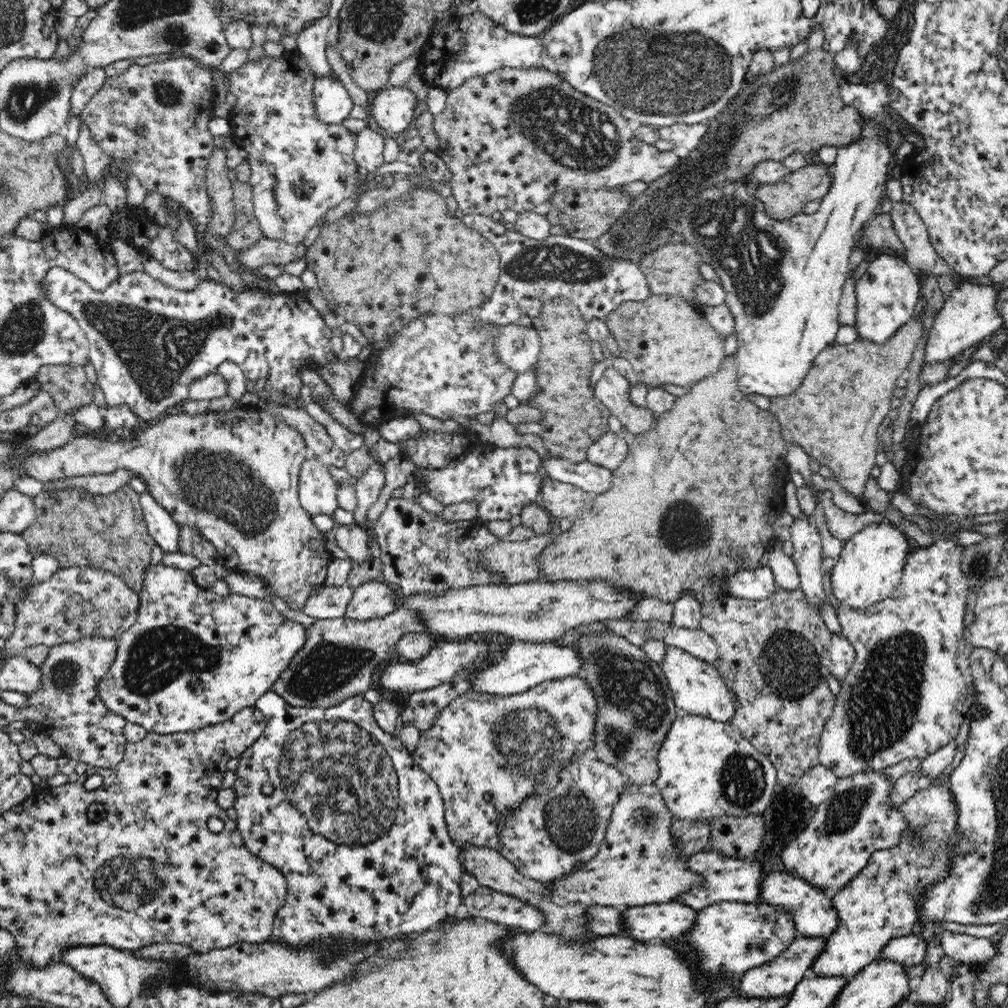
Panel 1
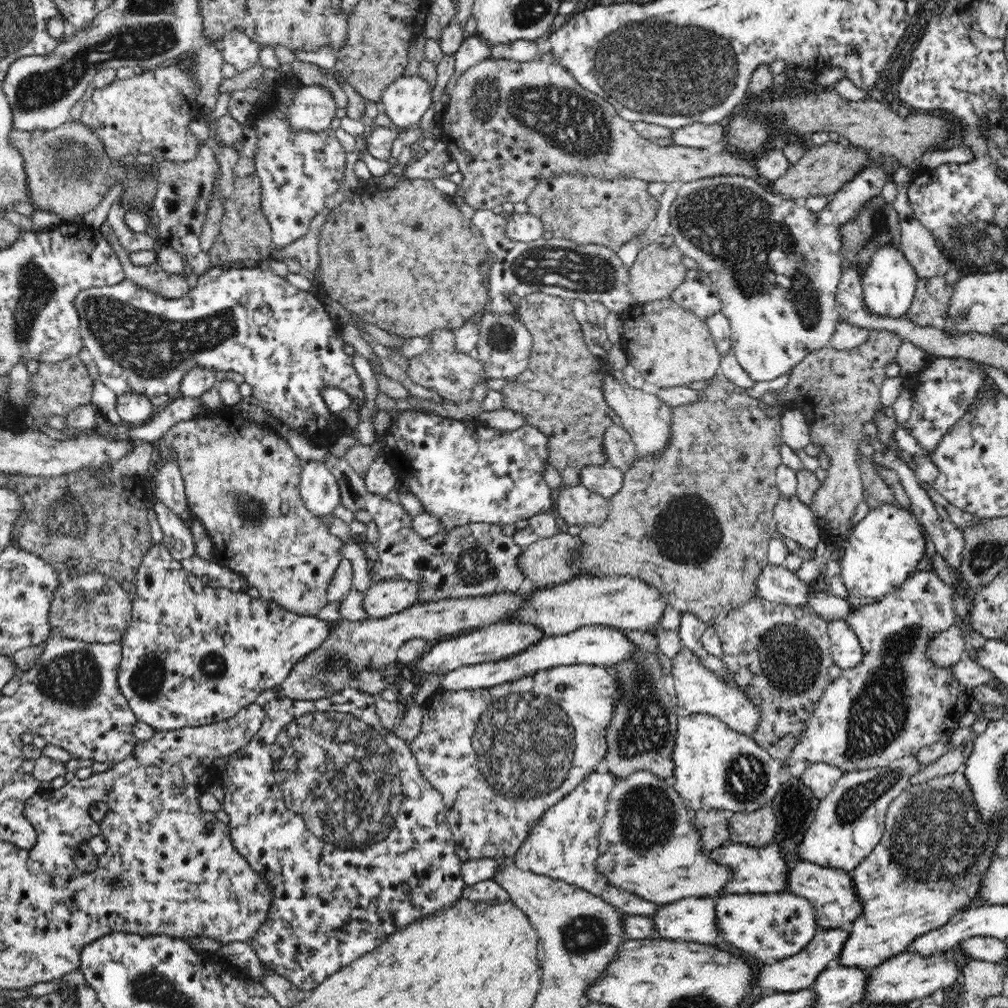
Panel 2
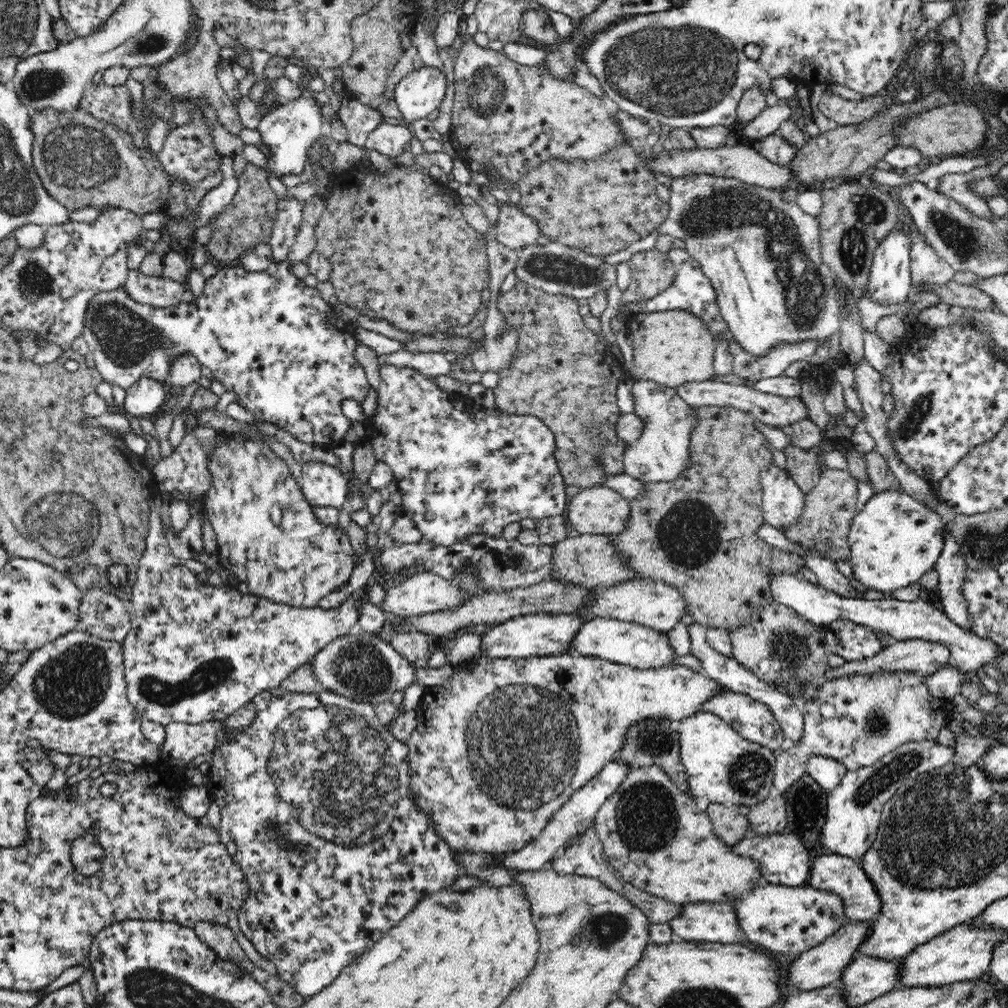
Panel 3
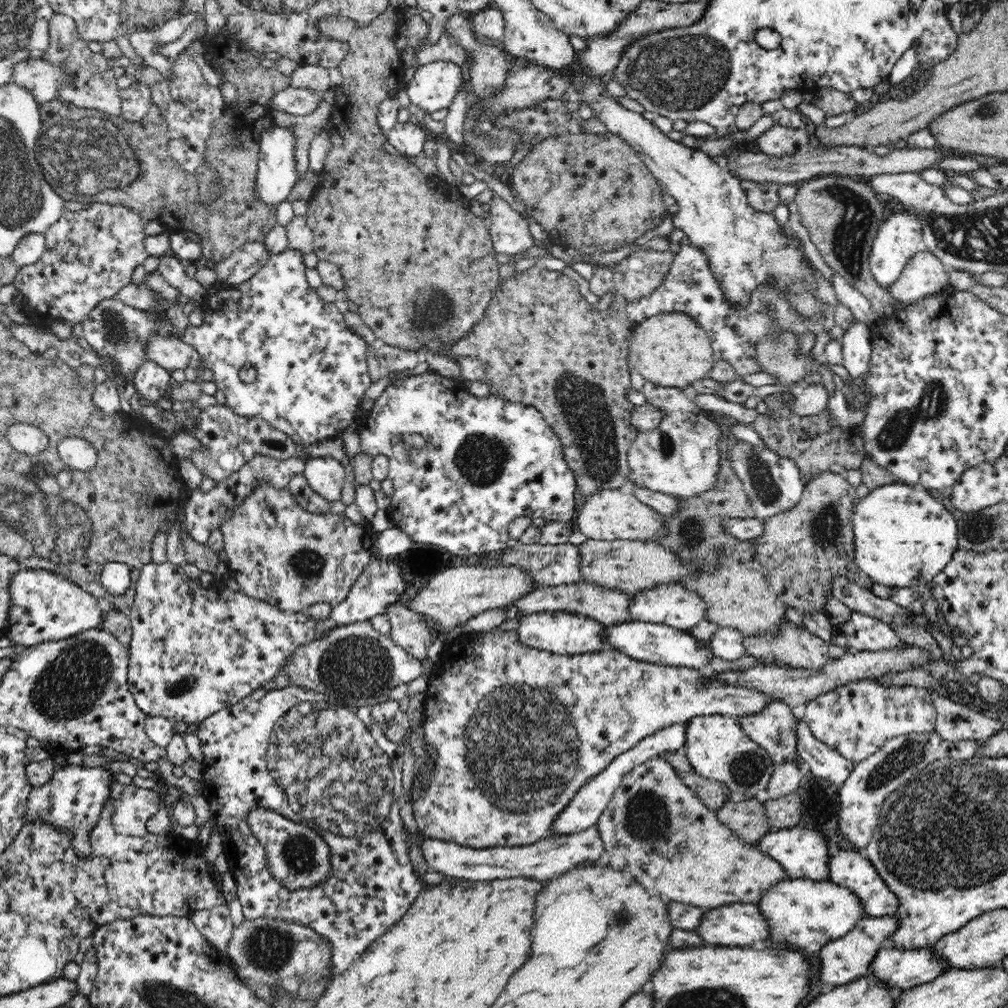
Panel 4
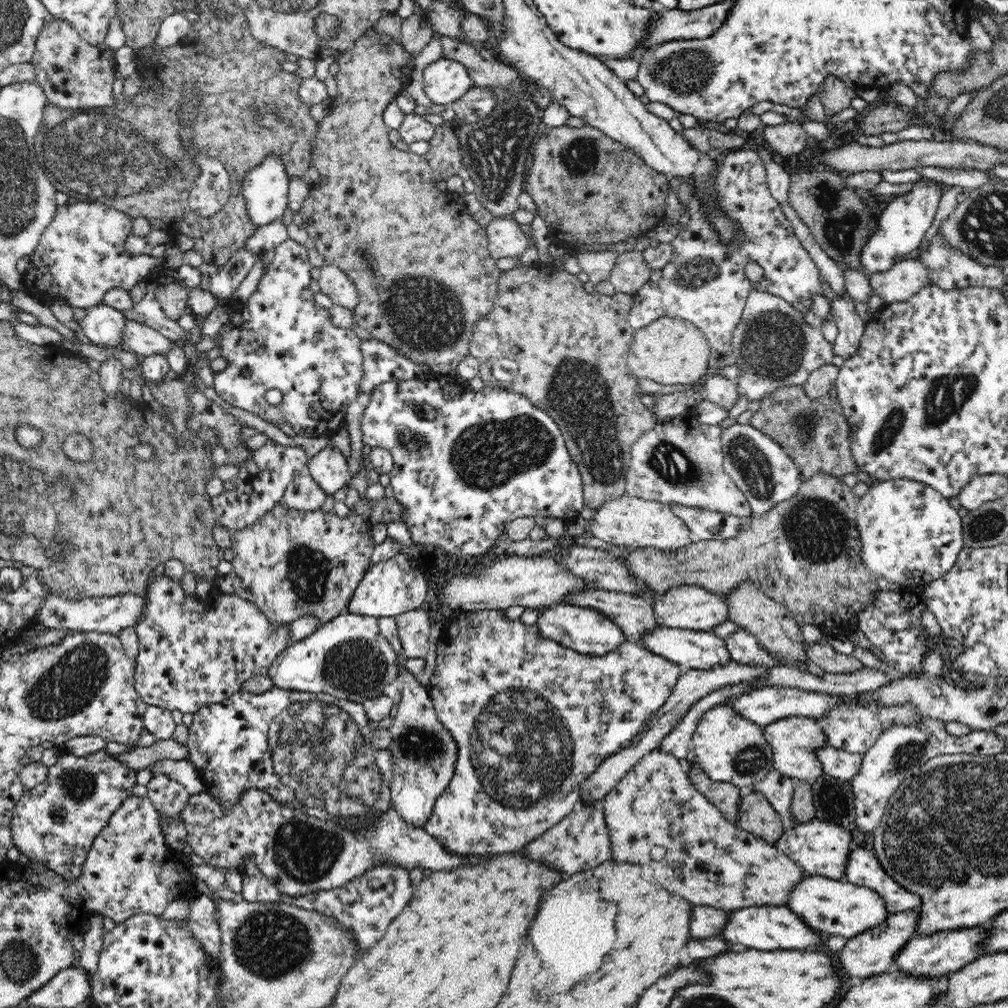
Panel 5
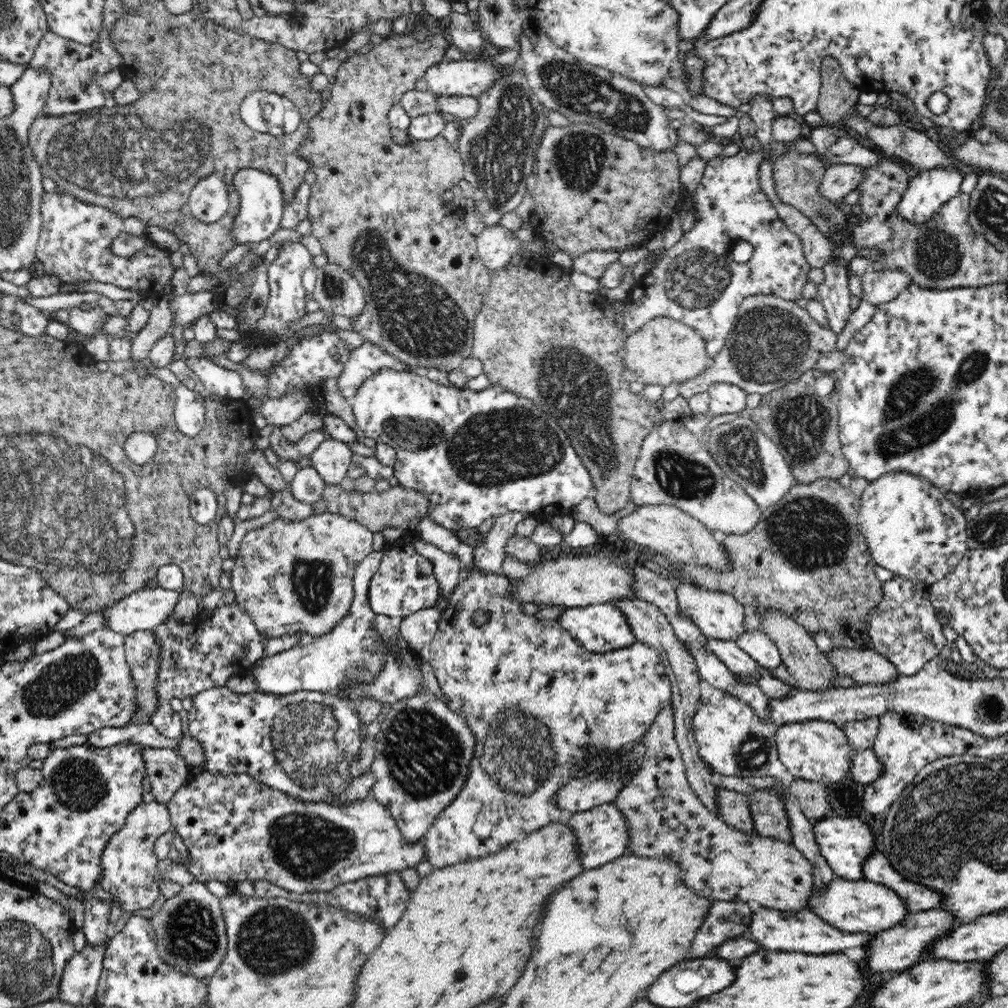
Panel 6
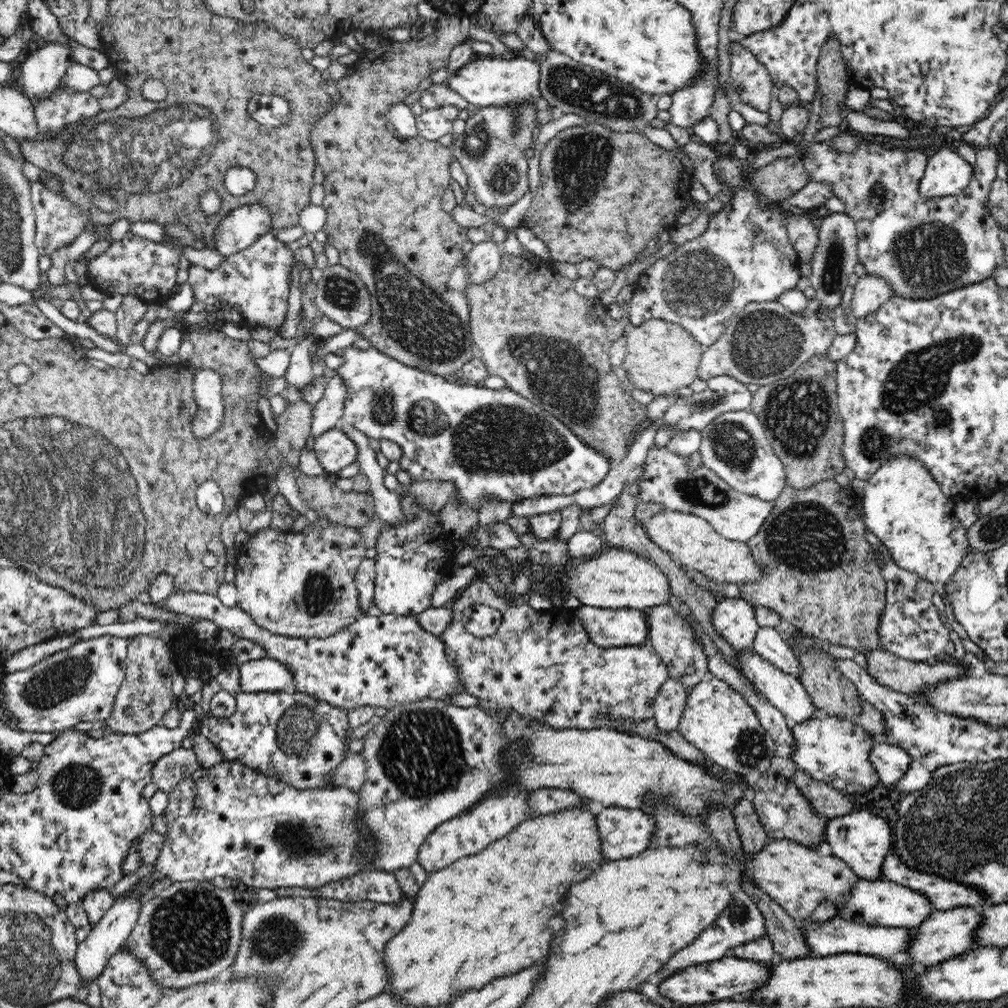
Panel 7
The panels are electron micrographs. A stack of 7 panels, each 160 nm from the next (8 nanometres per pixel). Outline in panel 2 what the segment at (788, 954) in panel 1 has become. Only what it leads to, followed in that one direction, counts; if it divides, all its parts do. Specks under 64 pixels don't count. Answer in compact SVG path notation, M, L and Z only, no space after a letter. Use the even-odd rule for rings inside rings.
M842 929L819 930L812 936L812 940L794 956L780 960L780 962L766 963L759 968L754 984L760 986L764 993L791 993L808 989L816 976L833 965L844 946L844 940L848 938L848 931Z

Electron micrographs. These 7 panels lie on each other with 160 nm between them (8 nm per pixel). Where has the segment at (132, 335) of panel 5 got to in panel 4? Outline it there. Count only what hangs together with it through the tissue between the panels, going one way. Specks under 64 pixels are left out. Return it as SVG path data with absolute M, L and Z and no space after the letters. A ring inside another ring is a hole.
M156 333L147 340L146 354L150 361L172 374L175 370L184 372L188 368L194 349L176 337L164 337Z

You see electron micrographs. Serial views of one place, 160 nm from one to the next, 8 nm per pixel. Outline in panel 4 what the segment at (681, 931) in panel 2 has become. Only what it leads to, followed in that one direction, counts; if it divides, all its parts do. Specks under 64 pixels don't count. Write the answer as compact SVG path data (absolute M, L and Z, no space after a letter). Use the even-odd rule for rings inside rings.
M734 903L704 909L694 933L705 944L724 947L760 946L769 937L768 921L755 903Z

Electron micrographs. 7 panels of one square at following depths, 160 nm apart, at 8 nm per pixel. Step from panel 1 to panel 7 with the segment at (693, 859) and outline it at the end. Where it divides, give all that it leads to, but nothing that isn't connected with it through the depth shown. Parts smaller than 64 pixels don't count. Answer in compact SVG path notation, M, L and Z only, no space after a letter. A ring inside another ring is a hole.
M862 810L830 818L824 830L824 848L852 868L860 879L876 880L882 877L882 862L892 851L892 830L886 820Z

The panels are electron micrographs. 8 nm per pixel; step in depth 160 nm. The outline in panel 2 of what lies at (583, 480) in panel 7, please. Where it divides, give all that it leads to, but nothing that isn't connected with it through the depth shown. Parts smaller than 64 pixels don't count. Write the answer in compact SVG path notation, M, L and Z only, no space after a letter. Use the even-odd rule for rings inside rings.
M414 409L403 410L399 412L397 419L391 424L390 429L384 435L386 446L379 449L387 459L394 465L398 478L405 479L408 482L409 492L416 495L425 508L425 512L434 514L440 518L445 530L453 530L464 526L464 524L472 523L488 523L493 525L514 524L518 520L527 520L532 515L540 513L544 510L550 510L552 502L550 501L550 486L544 481L544 466L548 461L548 439L536 427L526 425L518 430L506 431L496 430L485 426L474 419L469 422L456 420L447 420L440 415L430 415L428 411L417 412Z

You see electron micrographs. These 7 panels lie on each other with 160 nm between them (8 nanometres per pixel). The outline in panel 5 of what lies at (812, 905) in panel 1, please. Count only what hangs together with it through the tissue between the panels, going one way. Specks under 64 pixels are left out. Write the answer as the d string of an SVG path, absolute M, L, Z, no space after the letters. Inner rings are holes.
M858 844L853 846L846 862L844 880L876 891L884 901L888 914L916 911L920 906L920 897L906 891L888 876L869 846L858 846Z

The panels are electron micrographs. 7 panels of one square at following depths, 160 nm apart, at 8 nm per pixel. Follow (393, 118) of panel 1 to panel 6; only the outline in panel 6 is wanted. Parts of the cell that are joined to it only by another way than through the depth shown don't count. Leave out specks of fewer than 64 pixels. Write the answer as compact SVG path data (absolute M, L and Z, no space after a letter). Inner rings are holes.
M467 59L459 61L443 60L427 68L423 78L428 84L428 91L436 98L442 98L442 96L479 97L498 78L498 69L496 69L496 65L482 61L470 61Z

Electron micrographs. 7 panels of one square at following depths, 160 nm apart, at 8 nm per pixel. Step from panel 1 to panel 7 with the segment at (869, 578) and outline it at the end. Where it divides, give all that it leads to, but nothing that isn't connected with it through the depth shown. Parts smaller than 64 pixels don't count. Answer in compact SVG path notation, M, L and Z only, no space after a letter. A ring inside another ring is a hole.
M902 455L884 463L867 480L863 495L858 498L862 508L862 519L865 528L878 537L890 559L899 568L913 572L919 578L932 582L936 587L943 586L951 580L960 563L969 553L967 529L962 526L955 513L955 505L950 501L934 480L928 469L918 459Z

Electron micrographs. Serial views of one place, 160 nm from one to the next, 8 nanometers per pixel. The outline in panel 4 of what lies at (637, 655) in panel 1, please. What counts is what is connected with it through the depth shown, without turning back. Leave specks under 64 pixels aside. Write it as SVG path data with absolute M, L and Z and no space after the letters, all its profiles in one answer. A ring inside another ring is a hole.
M683 748L660 752L658 757L668 761L674 767L682 783L692 789L698 795L698 799L712 811L716 811L716 808L720 808L728 801L730 789L724 783L708 780L696 773L690 766Z

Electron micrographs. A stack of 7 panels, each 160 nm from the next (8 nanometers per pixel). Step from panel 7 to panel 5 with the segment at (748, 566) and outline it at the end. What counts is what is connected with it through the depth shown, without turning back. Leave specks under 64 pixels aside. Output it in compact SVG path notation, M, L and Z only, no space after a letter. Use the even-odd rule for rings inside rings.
M626 492L622 496L606 500L602 506L594 509L594 516L587 520L587 528L591 536L617 546L646 546L674 552L691 543L690 529L678 515L670 511L667 504L644 500Z

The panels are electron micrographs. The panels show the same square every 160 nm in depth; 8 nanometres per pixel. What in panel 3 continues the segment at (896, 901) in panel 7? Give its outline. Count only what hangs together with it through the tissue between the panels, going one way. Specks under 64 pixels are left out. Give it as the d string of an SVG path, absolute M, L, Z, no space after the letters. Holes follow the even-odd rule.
M761 884L731 902L744 938L766 952L806 952L846 923L844 907L838 895L807 885L791 887Z

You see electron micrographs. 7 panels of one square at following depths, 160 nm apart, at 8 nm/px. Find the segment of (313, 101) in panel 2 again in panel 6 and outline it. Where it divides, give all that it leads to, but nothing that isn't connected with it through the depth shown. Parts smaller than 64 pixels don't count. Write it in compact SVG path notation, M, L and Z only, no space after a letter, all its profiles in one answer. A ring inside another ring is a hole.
M255 169L238 170L234 176L233 184L236 184L235 188L254 188L254 192L250 192L250 196L244 196L244 202L240 203L238 215L233 222L232 237L238 244L255 246L270 238L282 227L281 218L285 207L282 187L274 175Z

